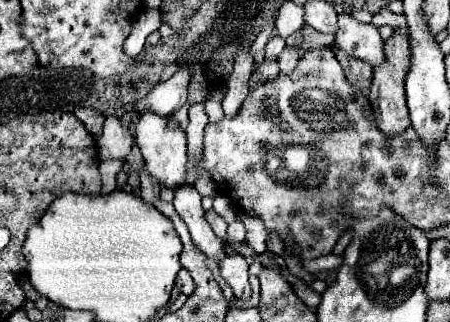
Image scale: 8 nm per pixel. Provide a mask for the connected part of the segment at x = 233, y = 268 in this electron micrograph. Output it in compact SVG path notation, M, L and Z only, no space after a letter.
M226 254L220 262L222 278L232 286L234 296L240 300L250 300L250 282L248 282L248 262L240 254Z

